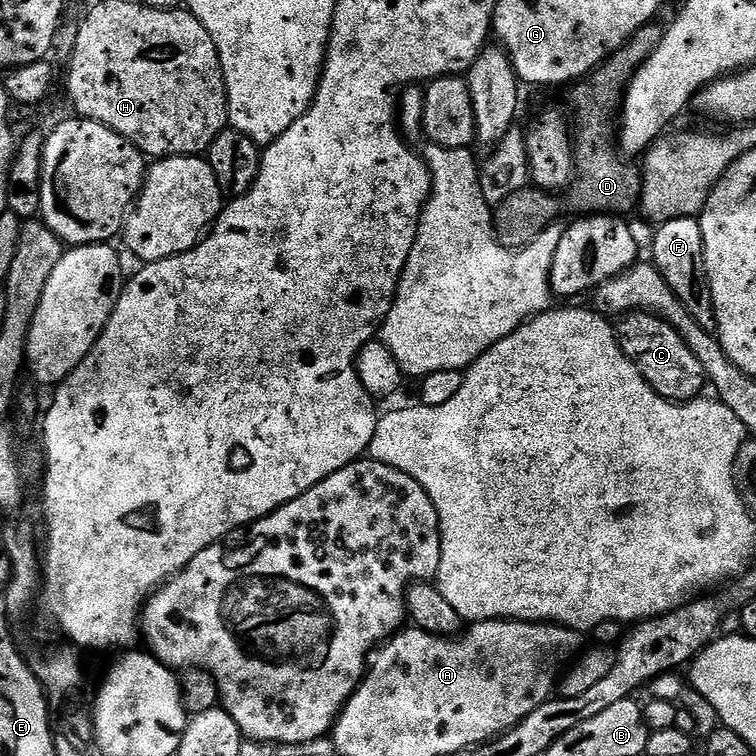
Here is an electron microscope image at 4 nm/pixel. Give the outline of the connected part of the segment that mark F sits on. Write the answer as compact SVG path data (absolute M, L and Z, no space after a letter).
M695 216L674 218L670 222L659 225L652 236L651 263L666 278L670 290L686 306L690 318L698 322L698 326L712 330L716 327L716 311L708 285L708 275L704 265L704 243L702 242L702 226Z

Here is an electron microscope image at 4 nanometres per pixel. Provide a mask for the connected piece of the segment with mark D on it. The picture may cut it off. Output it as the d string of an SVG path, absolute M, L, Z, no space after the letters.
M653 22L638 29L613 56L609 56L596 71L589 72L571 89L573 90L572 108L576 111L576 120L574 116L574 179L567 189L566 197L568 196L569 206L580 211L577 213L607 214L624 218L629 215L627 212L637 211L640 203L642 172L637 165L636 168L632 165L635 163L631 159L622 155L618 147L617 120L622 111L624 93L628 90L628 84L634 78L636 71L644 65L644 59L654 54L658 42L664 36L664 28L658 25L659 23Z

